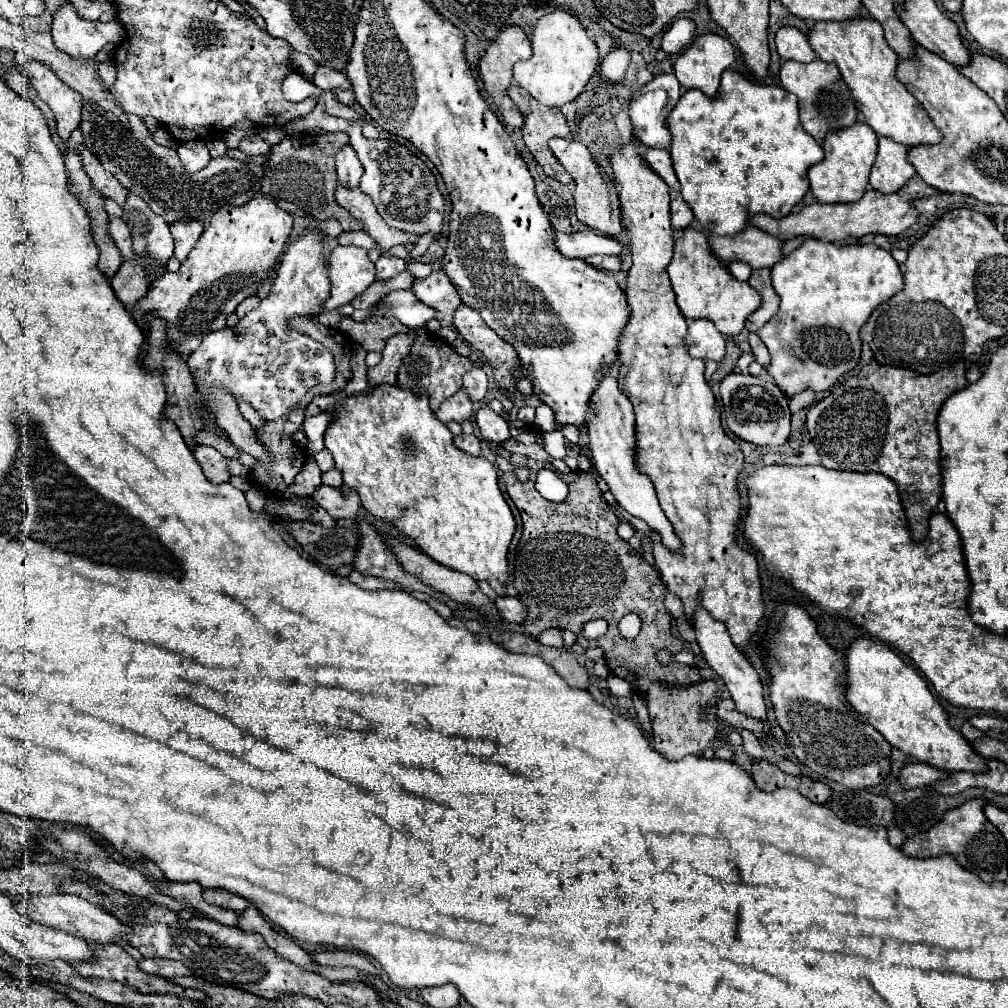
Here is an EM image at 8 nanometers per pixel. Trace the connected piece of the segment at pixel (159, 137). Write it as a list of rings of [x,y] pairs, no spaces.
[[[160,128],[152,138],[154,138],[154,142],[160,144],[160,146],[168,146],[168,148],[176,148],[176,146],[178,146],[178,142],[168,134],[166,128]]]

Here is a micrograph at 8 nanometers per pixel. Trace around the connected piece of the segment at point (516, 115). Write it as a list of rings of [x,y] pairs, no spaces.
[[[508,26],[508,28],[502,28],[496,36],[496,40],[492,40],[492,44],[488,46],[488,50],[484,52],[484,56],[480,58],[478,62],[478,68],[480,68],[480,78],[484,82],[484,88],[488,92],[488,96],[494,100],[498,112],[502,114],[504,122],[514,126],[514,128],[520,128],[524,124],[524,118],[520,114],[520,110],[512,104],[510,96],[506,94],[510,82],[512,82],[512,66],[514,62],[518,60],[526,60],[532,56],[532,46],[530,46],[530,40],[528,36],[518,28],[518,26]]]

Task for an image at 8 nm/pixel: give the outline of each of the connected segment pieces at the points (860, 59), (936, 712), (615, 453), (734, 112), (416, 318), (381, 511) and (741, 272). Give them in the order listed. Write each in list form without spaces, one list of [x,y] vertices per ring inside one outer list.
[[[862,12],[860,18],[842,22],[816,22],[808,30],[808,42],[812,50],[820,60],[836,62],[844,82],[852,92],[856,110],[864,116],[866,124],[870,124],[876,134],[892,138],[894,142],[908,148],[912,144],[936,144],[938,140],[942,140],[940,130],[932,124],[930,116],[906,90],[906,86],[896,80],[898,56],[886,44],[880,22],[866,14],[868,12]]]
[[[858,638],[850,644],[846,668],[846,698],[888,742],[916,760],[946,772],[988,772],[988,764],[978,756],[970,742],[948,724],[944,708],[934,700],[922,676],[892,652],[886,644],[872,638]]]
[[[616,360],[602,376],[600,384],[596,386],[596,392],[592,394],[592,412],[594,418],[588,420],[588,438],[590,438],[590,450],[594,458],[594,466],[600,474],[600,478],[608,484],[610,492],[614,494],[616,502],[624,506],[632,516],[638,516],[646,520],[646,524],[656,530],[662,536],[664,546],[668,548],[680,548],[680,540],[676,538],[672,524],[668,522],[666,514],[662,512],[656,492],[652,488],[652,482],[648,476],[640,474],[636,468],[636,456],[634,456],[634,412],[628,396],[618,388],[618,370],[620,370],[620,360]]]
[[[726,70],[722,74],[722,84],[716,92],[714,98],[708,98],[706,94],[702,94],[700,90],[688,90],[686,94],[682,94],[682,98],[678,100],[676,108],[672,108],[672,112],[668,114],[666,118],[666,126],[672,134],[672,144],[670,144],[670,154],[672,154],[672,164],[674,164],[674,170],[676,170],[676,176],[682,184],[682,198],[686,200],[686,204],[690,206],[690,210],[694,212],[694,216],[698,218],[698,222],[702,224],[704,232],[708,234],[716,234],[716,236],[736,236],[738,232],[742,232],[748,224],[748,220],[762,212],[762,214],[768,214],[772,218],[782,218],[786,214],[790,214],[790,210],[804,198],[806,190],[808,190],[808,168],[816,162],[820,162],[824,158],[824,152],[820,148],[820,144],[816,140],[812,140],[812,136],[808,136],[808,132],[802,130],[802,126],[796,126],[800,124],[798,120],[798,100],[796,96],[792,96],[790,92],[786,92],[784,88],[780,86],[760,86],[760,84],[752,84],[748,82],[746,78],[742,78],[740,74],[736,74],[734,70]]]
[[[394,290],[386,296],[386,300],[380,306],[408,328],[424,328],[430,320],[440,318],[434,308],[416,300],[412,290]]]
[[[382,384],[372,390],[368,388],[366,394],[346,398],[342,408],[330,410],[328,414],[334,416],[334,422],[326,432],[326,448],[334,456],[334,468],[342,474],[342,492],[358,492],[362,506],[372,516],[394,524],[418,550],[442,566],[464,572],[474,580],[486,580],[504,598],[508,546],[516,532],[516,520],[498,488],[496,468],[486,458],[474,458],[454,448],[452,432],[434,416],[428,406],[428,396]]]
[[[730,262],[730,272],[732,272],[732,276],[736,280],[746,282],[750,278],[750,274],[752,274],[752,268],[748,264],[742,264],[742,262]]]

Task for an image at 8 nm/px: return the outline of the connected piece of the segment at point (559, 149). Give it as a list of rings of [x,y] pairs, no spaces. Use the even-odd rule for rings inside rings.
[[[552,138],[548,142],[548,148],[552,150],[552,154],[558,158],[558,162],[566,168],[566,172],[574,180],[572,196],[574,196],[574,208],[576,208],[578,220],[602,234],[618,236],[622,232],[622,224],[620,224],[620,204],[618,204],[614,182],[602,172],[598,162],[590,156],[588,148],[568,138]]]

